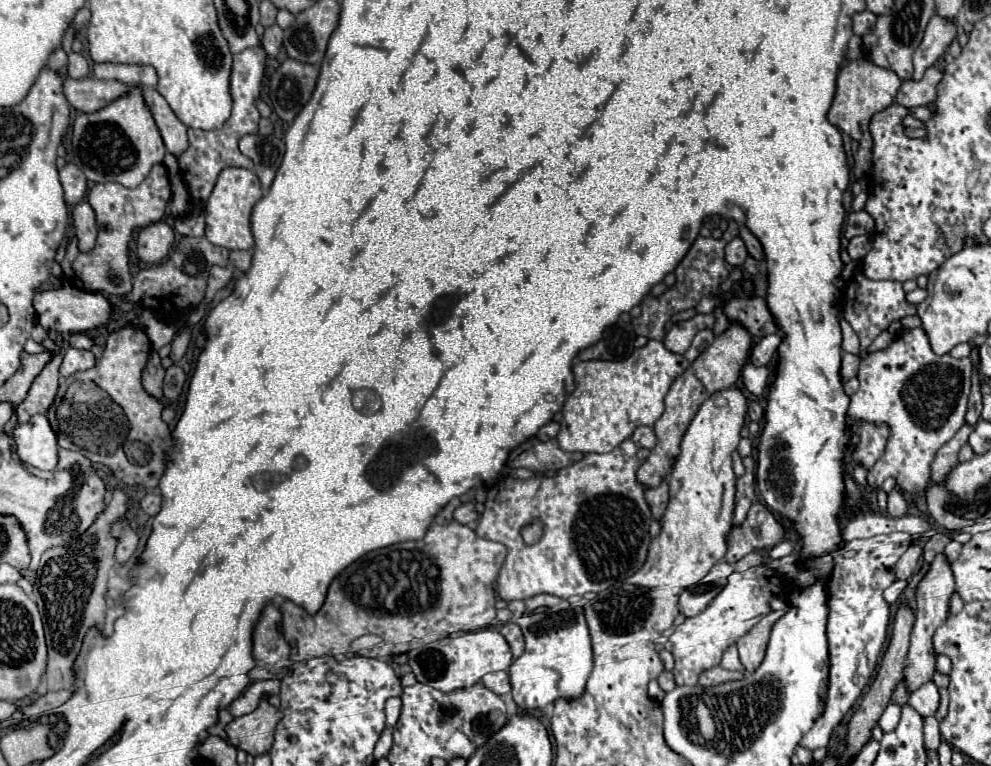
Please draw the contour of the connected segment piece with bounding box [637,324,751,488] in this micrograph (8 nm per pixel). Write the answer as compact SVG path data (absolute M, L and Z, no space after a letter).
M731 324L727 332L717 336L715 342L711 346L707 346L697 356L697 360L689 364L689 368L681 376L675 378L675 382L671 384L671 388L665 396L665 412L653 426L653 430L657 434L657 446L651 450L649 458L637 470L637 482L643 488L655 488L667 478L667 474L669 474L669 470L671 470L671 466L673 466L673 462L679 454L679 442L681 442L689 422L697 414L699 406L711 394L715 394L719 390L725 390L725 388L731 388L739 380L741 368L743 368L743 364L747 360L747 354L749 354L749 348L751 348L749 332L739 324Z

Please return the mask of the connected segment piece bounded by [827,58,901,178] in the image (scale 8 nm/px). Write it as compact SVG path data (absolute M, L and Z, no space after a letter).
M863 58L851 60L839 70L837 90L835 90L835 98L833 98L833 104L829 108L827 120L833 126L837 126L839 130L843 130L845 134L849 134L851 138L855 138L859 142L859 148L863 148L869 154L869 158L857 160L859 170L855 170L855 178L865 176L871 168L871 144L873 144L873 140L869 136L869 120L875 112L887 108L895 100L899 86L901 86L901 78L895 72L891 72L887 68L879 68L879 66L875 66Z

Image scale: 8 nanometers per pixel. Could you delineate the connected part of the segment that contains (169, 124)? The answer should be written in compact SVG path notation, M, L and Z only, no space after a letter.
M143 88L143 100L147 108L151 110L155 124L161 132L161 138L167 146L167 150L175 156L179 156L187 148L187 126L173 114L165 98L155 88Z

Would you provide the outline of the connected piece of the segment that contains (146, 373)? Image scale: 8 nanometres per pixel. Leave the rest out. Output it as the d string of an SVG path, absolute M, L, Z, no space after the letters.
M153 350L149 356L149 362L143 370L143 386L151 396L155 396L159 400L163 398L163 378L165 378L165 368L161 366L159 354Z

